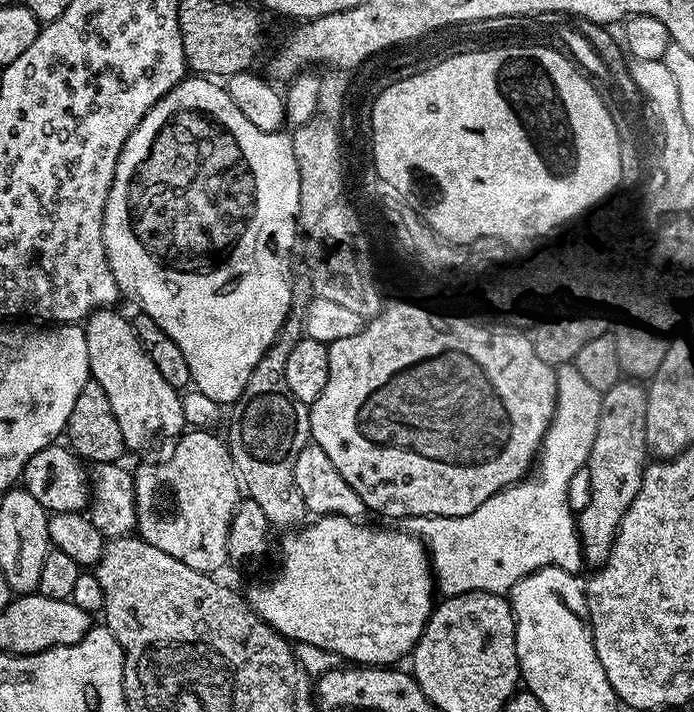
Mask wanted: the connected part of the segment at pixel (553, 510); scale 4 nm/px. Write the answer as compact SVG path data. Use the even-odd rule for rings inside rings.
M575 363L559 365L556 368L556 409L544 440L540 444L538 459L530 478L519 484L503 488L498 494L486 498L478 510L465 516L405 516L402 520L403 531L424 543L428 550L435 587L441 597L447 598L467 592L511 593L512 588L526 574L534 574L543 568L561 568L573 574L585 567L584 551L580 548L578 520L568 501L568 491L572 479L581 475L587 465L588 455L594 446L598 430L601 392L594 390L578 374Z

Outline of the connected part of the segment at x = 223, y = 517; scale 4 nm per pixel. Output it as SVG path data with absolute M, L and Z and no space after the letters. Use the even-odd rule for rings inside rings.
M212 430L185 431L171 445L172 453L165 460L142 465L135 469L132 477L136 499L135 531L140 539L150 542L150 546L158 546L158 550L166 550L166 554L178 558L178 562L186 562L190 570L209 574L219 573L219 568L229 563L228 531L232 514L242 496L242 485L232 465L227 443L221 437L219 440L216 434Z

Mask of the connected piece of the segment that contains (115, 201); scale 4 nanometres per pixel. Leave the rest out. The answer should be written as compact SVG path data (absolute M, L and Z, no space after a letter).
M199 74L180 80L178 86L170 89L147 112L142 122L138 122L130 138L126 138L118 154L110 194L106 198L104 241L110 268L121 293L125 297L129 296L137 304L135 307L139 311L147 314L165 334L178 342L178 350L182 350L186 366L190 366L195 391L206 394L206 398L214 398L214 402L220 404L222 384L226 406L231 406L242 394L246 382L250 382L250 374L254 366L258 366L258 358L262 358L262 354L266 354L266 350L276 341L278 330L290 310L294 272L292 255L296 252L296 236L298 237L296 194L300 175L296 171L294 152L284 152L284 144L276 144L276 132L257 132L254 122L248 121L246 114L242 114L242 110L234 106L234 98L230 98L227 87L220 86L216 92L216 84L215 79Z

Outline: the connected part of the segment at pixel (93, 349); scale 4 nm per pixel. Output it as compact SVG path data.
M115 307L99 308L83 321L86 354L90 358L90 376L98 382L98 386L102 386L102 391L106 393L106 399L110 402L110 410L114 410L114 418L118 418L118 430L122 430L125 449L129 453L144 452L147 448L162 443L163 440L175 441L185 431L181 393L174 386L170 386L170 382L166 382L162 374L158 374L158 369L154 362L150 362L150 354L146 354L144 344L140 340L140 335L136 333L131 319L116 311Z

